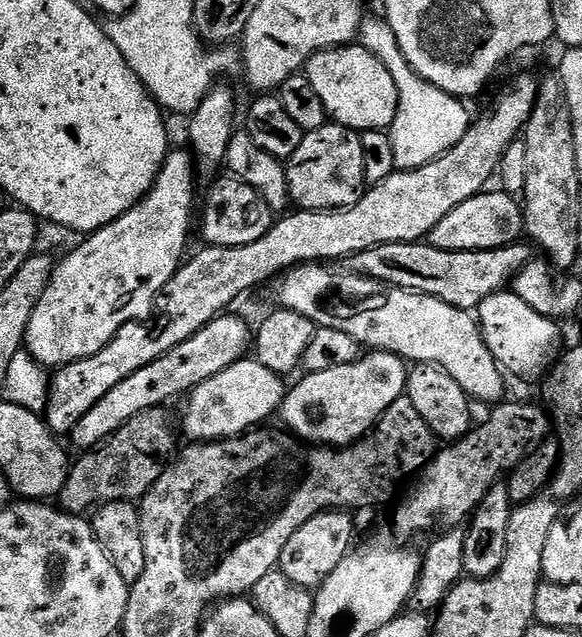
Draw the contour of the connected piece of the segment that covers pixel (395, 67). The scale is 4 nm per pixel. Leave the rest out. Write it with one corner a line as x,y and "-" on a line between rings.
368,16
359,28
358,40
363,48
381,59
381,63
385,63
385,67
393,75
393,83
397,83
399,106
389,130
396,170
416,169
425,163
436,161
441,154
448,153
471,126
473,117
472,114
467,114
467,109
463,106
466,104
416,75
413,67
409,67
405,55
401,55
401,47
397,43
397,35
393,35
393,27
389,27
382,16

